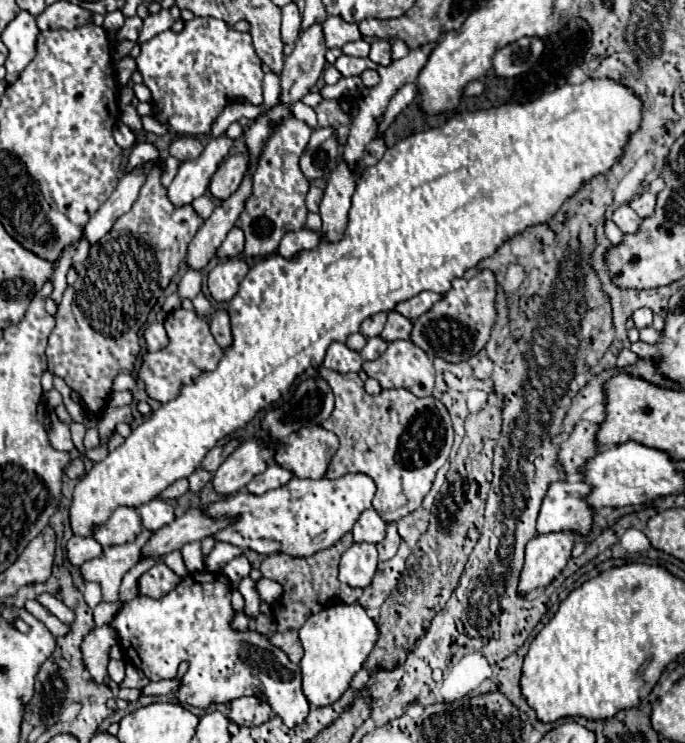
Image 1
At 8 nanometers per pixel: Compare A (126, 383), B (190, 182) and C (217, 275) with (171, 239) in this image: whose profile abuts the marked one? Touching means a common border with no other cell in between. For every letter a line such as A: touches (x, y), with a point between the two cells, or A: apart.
A: touches (115, 376)
B: touches (172, 201)
C: apart

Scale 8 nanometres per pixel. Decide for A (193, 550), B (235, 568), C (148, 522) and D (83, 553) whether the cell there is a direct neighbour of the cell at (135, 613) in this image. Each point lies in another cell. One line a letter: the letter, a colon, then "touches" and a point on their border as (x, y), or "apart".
A: touches (196, 571)
B: touches (226, 576)
C: apart
D: apart

